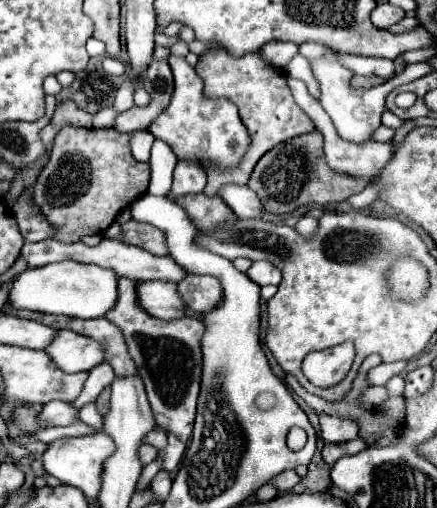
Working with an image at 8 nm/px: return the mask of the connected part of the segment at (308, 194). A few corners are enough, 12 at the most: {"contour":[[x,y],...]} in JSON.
{"contour":[[321,133],[257,161],[247,187],[267,213],[341,203],[365,181],[325,163]]}

